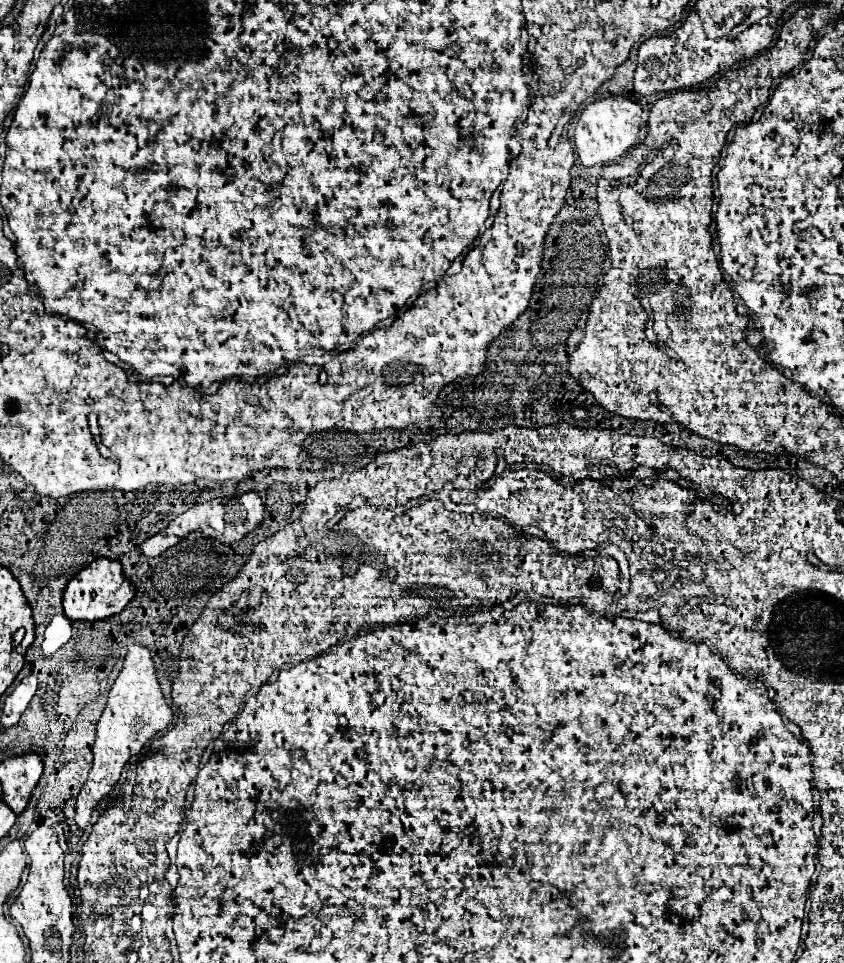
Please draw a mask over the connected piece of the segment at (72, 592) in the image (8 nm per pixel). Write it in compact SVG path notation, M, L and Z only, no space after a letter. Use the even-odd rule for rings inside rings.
M97 558L85 570L81 570L65 588L63 608L69 620L107 620L113 614L119 614L135 596L135 586L123 576L121 562L109 558Z

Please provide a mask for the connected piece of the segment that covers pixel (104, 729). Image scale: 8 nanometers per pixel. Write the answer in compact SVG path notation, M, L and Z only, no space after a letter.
M131 644L127 648L125 666L109 692L109 702L101 714L99 724L97 724L97 740L93 744L93 768L77 796L75 822L77 822L79 830L87 828L87 824L91 820L91 812L97 808L97 804L101 800L109 798L109 792L117 784L127 760L131 756L139 754L139 750L145 746L145 742L149 738L153 738L159 730L167 728L171 724L171 720L173 720L173 714L161 694L149 650L139 644Z

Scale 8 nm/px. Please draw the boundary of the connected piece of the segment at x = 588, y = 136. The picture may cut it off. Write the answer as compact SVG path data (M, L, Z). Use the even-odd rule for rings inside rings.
M609 96L589 104L575 126L575 148L583 166L611 164L623 158L645 136L645 114L641 106L625 96Z

